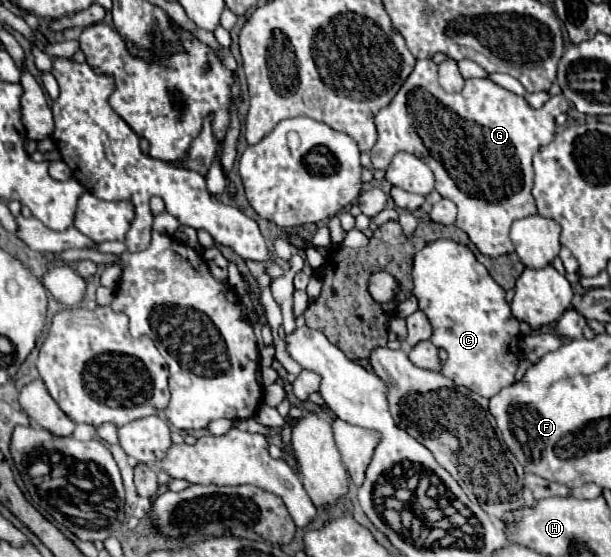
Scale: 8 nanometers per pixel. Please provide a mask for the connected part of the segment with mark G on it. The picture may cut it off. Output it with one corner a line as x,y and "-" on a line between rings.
432,59
418,61
390,105
376,115
378,141
370,151
372,165
374,169
386,169
398,151
408,151
420,157
436,177
436,191
456,203
456,227
460,227
470,237
470,241
482,255
500,257
512,251
508,237
512,221
536,215
536,205
530,193
534,179
532,157
540,151
540,147
552,141
556,131
554,119
566,109
568,103
562,93
550,97
550,101
542,109
532,109
522,95
506,91
490,79
468,79
464,91
448,93
438,83
438,65

